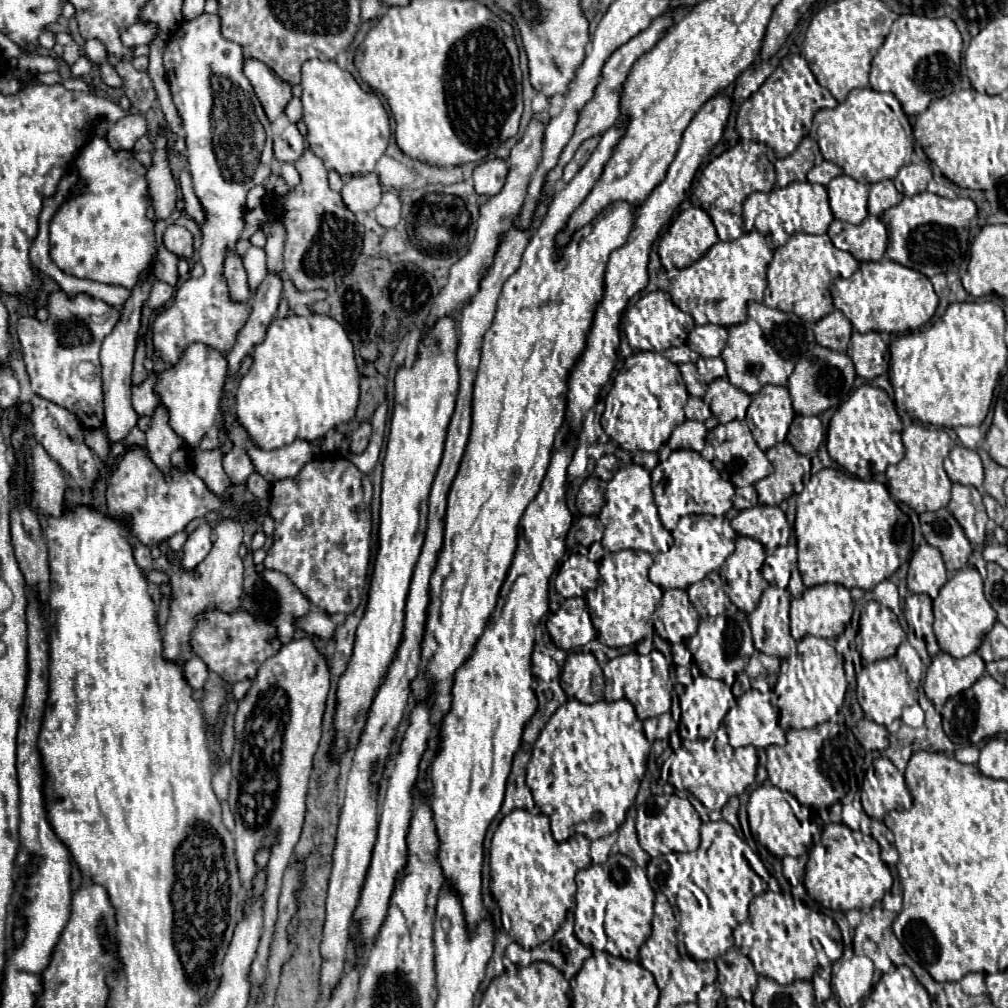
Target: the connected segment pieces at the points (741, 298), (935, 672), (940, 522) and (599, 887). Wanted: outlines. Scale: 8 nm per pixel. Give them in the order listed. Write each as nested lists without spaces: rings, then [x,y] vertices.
[[[759,231],[743,233],[735,241],[715,243],[699,261],[679,271],[671,281],[671,299],[681,311],[689,313],[696,325],[721,325],[731,327],[747,319],[747,303],[759,301],[767,287],[767,265],[773,251]]]
[[[941,651],[933,657],[927,669],[923,689],[925,695],[935,703],[935,707],[941,709],[949,697],[971,687],[983,673],[985,663],[977,653],[955,659],[949,653]]]
[[[943,507],[931,513],[929,511],[921,513],[919,519],[921,519],[921,531],[923,531],[925,541],[941,551],[949,575],[963,569],[973,549],[961,525],[949,513],[949,509]]]
[[[611,855],[605,865],[593,864],[581,869],[575,877],[575,935],[593,950],[637,961],[641,945],[651,935],[653,901],[655,893],[649,885],[645,869],[637,867],[633,859],[625,855]]]

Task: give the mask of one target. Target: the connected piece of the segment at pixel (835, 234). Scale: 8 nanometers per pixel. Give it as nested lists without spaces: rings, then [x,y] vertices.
[[[873,215],[859,225],[835,219],[827,235],[837,249],[849,251],[857,261],[881,261],[887,249],[887,229],[883,221]]]

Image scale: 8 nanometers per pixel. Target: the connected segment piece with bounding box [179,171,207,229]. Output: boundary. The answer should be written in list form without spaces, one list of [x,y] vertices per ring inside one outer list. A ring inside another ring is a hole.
[[[183,171],[183,173],[181,173],[181,177],[179,177],[179,185],[181,185],[181,193],[183,193],[185,213],[187,213],[191,219],[195,219],[195,221],[197,221],[197,225],[199,225],[199,229],[201,229],[201,227],[203,227],[203,223],[205,223],[205,219],[207,219],[207,213],[205,213],[205,209],[201,207],[199,199],[197,199],[197,197],[195,197],[195,193],[193,193],[191,175],[189,175],[187,171]]]

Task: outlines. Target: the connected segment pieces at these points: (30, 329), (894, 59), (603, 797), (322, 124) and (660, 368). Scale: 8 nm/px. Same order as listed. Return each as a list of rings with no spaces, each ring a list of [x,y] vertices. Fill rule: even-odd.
[[[63,291],[51,293],[49,297],[49,323],[39,323],[33,317],[19,319],[17,333],[23,349],[25,369],[31,379],[33,391],[53,401],[59,407],[75,413],[85,429],[103,427],[103,391],[101,391],[101,363],[99,349],[103,339],[113,331],[119,321],[119,311],[101,299],[91,295],[75,295],[69,299]],[[89,361],[93,365],[91,379],[79,375],[79,363]]]
[[[901,15],[893,23],[891,33],[871,63],[871,89],[893,93],[901,101],[907,115],[919,115],[933,99],[945,97],[959,89],[961,49],[961,33],[949,17],[931,19],[919,15]]]
[[[569,699],[563,707],[559,707],[535,741],[531,761],[527,765],[527,787],[541,813],[551,819],[553,837],[561,843],[579,833],[589,841],[595,841],[599,837],[615,833],[625,821],[627,809],[635,801],[650,751],[651,743],[643,733],[643,723],[635,715],[635,709],[631,707],[631,703],[627,703],[627,699],[619,699],[613,703],[599,701],[593,705]]]
[[[309,59],[303,63],[301,77],[301,103],[303,103],[303,121],[307,125],[307,143],[309,149],[325,163],[325,169],[335,169],[339,175],[365,175],[375,171],[377,159],[385,153],[389,143],[389,115],[375,93],[363,91],[349,71],[341,69],[335,61]]]
[[[639,351],[639,353],[633,353],[625,361],[621,373],[615,377],[613,389],[609,391],[609,395],[605,399],[605,413],[601,417],[601,425],[603,425],[605,433],[615,443],[619,443],[625,451],[657,451],[671,437],[671,431],[679,423],[685,421],[684,407],[687,399],[689,399],[689,393],[681,379],[679,367],[675,363],[671,363],[669,359],[665,359],[661,353]]]

